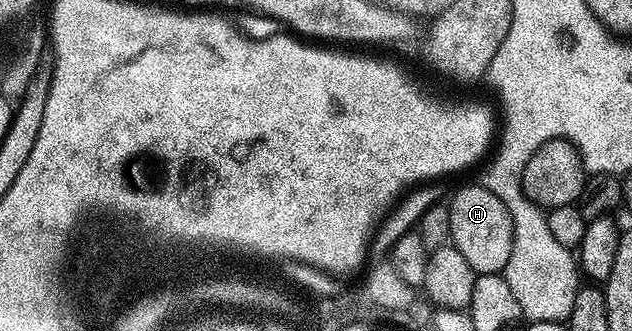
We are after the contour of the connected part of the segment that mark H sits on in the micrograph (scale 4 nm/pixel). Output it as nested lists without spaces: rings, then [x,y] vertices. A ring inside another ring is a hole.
[[[482,184],[476,186],[463,186],[455,195],[452,196],[451,202],[447,206],[449,212],[449,224],[451,225],[451,241],[450,245],[457,248],[457,252],[461,252],[461,256],[465,256],[465,260],[469,260],[469,264],[475,269],[476,275],[481,274],[502,274],[503,270],[509,264],[509,256],[513,252],[513,240],[515,233],[513,232],[513,216],[509,216],[509,208],[505,208],[505,204],[493,192],[489,192],[487,187]]]

